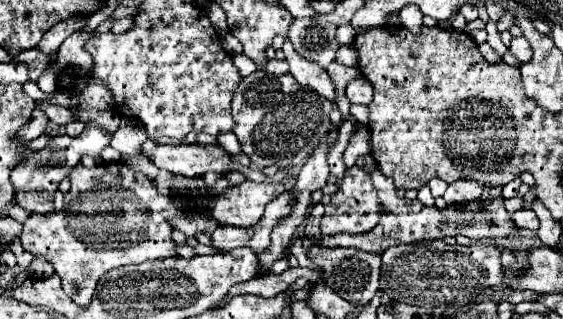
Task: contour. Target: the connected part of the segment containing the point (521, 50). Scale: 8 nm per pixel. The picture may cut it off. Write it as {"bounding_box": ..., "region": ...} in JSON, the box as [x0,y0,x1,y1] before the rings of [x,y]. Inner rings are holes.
{"bounding_box":[508,37,532,63],"region":[[[514,37],[508,49],[510,49],[510,53],[512,53],[520,63],[530,61],[530,57],[532,57],[532,47],[530,47],[530,43],[528,43],[524,37]]]}

